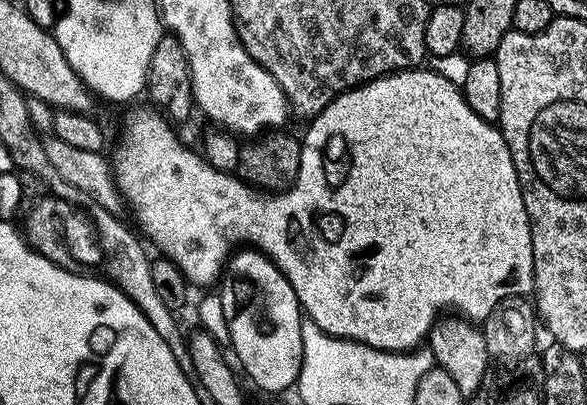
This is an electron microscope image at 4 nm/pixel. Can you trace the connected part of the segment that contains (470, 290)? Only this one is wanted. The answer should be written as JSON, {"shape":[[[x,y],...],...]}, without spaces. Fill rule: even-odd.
{"shape":[[[403,71],[381,77],[379,81],[345,93],[335,99],[319,117],[313,118],[310,130],[302,141],[302,162],[300,175],[290,189],[278,191],[271,195],[259,191],[253,185],[247,185],[241,176],[232,173],[221,173],[213,169],[201,152],[189,149],[174,134],[175,126],[157,108],[131,108],[126,117],[126,126],[122,129],[122,146],[112,154],[112,166],[118,182],[118,190],[138,220],[137,228],[141,236],[151,246],[159,249],[163,258],[169,258],[178,266],[191,286],[219,284],[227,261],[239,247],[253,246],[255,250],[268,258],[287,277],[296,291],[303,314],[320,327],[330,337],[339,337],[342,341],[355,341],[385,353],[408,353],[423,344],[430,332],[447,311],[453,311],[468,321],[484,323],[490,314],[499,308],[498,305],[511,300],[510,289],[526,289],[534,293],[534,248],[532,247],[532,227],[528,219],[528,207],[524,207],[524,195],[508,143],[502,145],[501,128],[491,122],[480,119],[472,107],[468,107],[465,92],[458,89],[446,77],[438,73],[423,71]]]}

